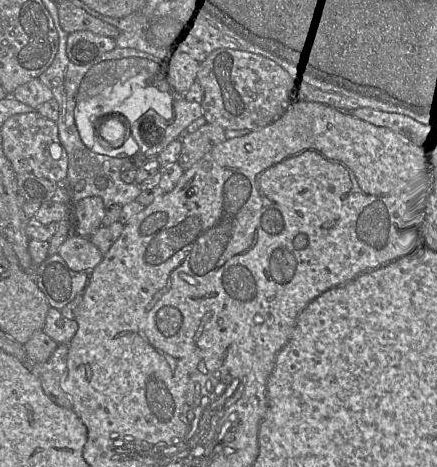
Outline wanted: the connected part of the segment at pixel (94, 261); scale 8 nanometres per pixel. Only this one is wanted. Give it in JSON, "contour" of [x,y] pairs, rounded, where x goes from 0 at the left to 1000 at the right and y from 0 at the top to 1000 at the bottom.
{"contour":[[[181,503],[156,507],[135,529],[130,544],[172,582],[208,582],[236,552],[204,510]]]}

